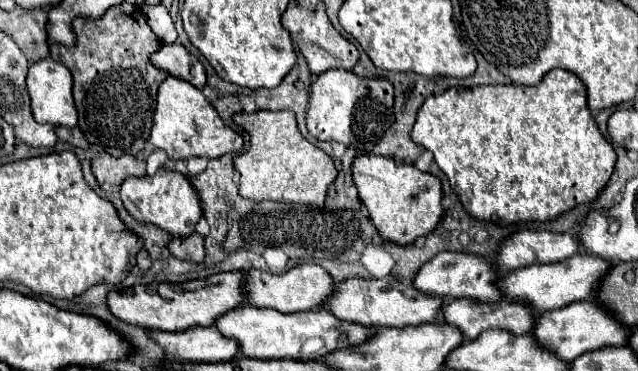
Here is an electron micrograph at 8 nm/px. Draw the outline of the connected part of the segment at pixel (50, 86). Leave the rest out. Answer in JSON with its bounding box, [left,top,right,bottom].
[27,57,77,127]

